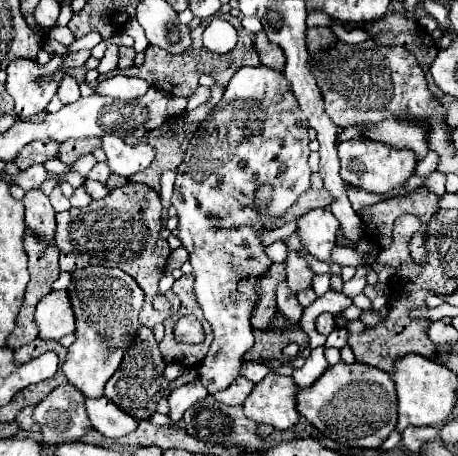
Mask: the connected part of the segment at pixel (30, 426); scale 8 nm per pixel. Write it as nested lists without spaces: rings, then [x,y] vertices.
[[[26,407],[26,409],[22,409],[18,415],[16,415],[16,423],[18,423],[18,429],[22,429],[22,431],[38,431],[36,427],[34,427],[34,421],[30,419],[30,413],[32,413],[32,407]]]

